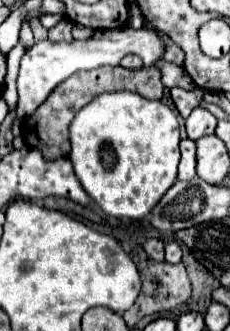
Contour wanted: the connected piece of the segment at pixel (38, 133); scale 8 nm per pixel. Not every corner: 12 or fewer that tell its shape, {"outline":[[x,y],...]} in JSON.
{"outline":[[157,66],[77,72],[23,120],[45,160],[69,154],[69,124],[95,96],[161,100]]}

